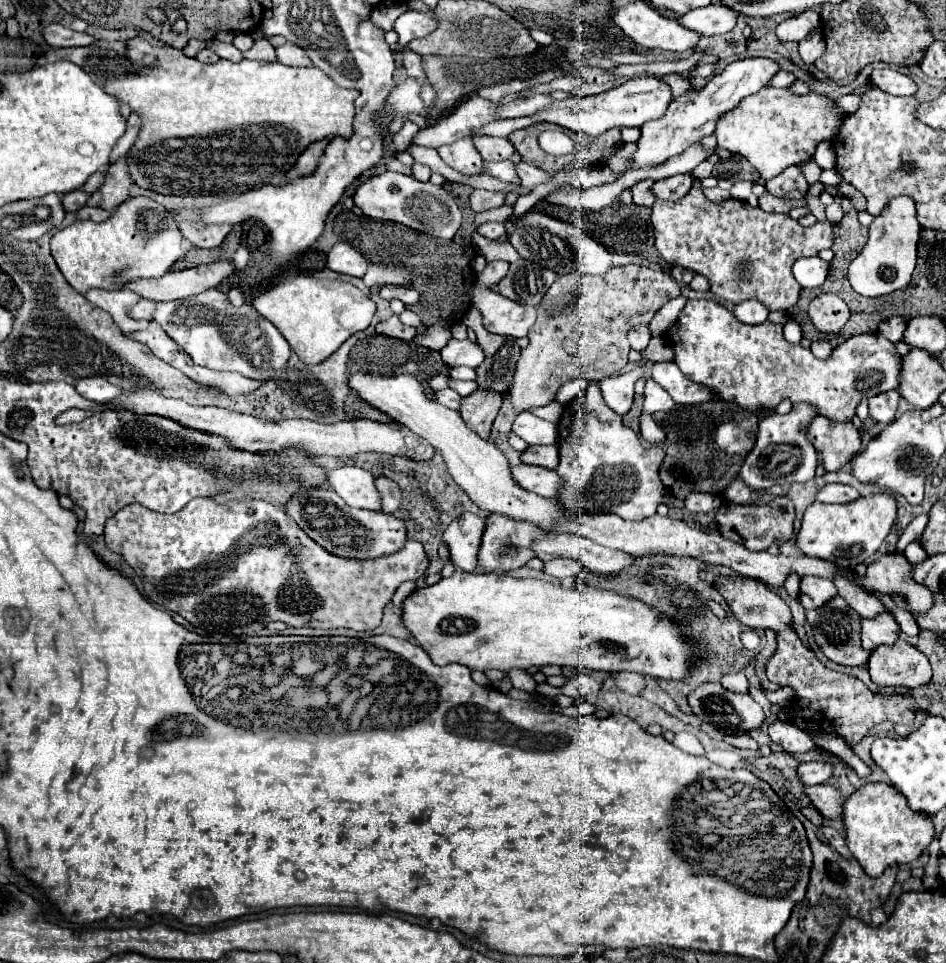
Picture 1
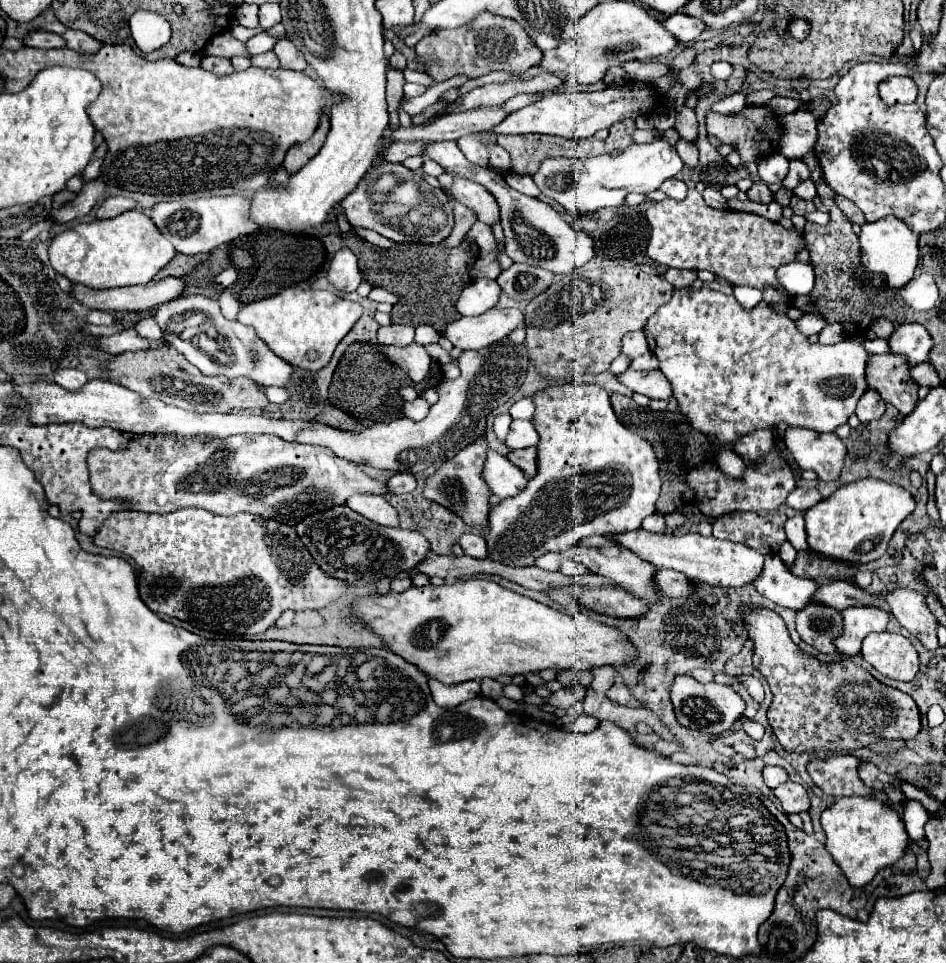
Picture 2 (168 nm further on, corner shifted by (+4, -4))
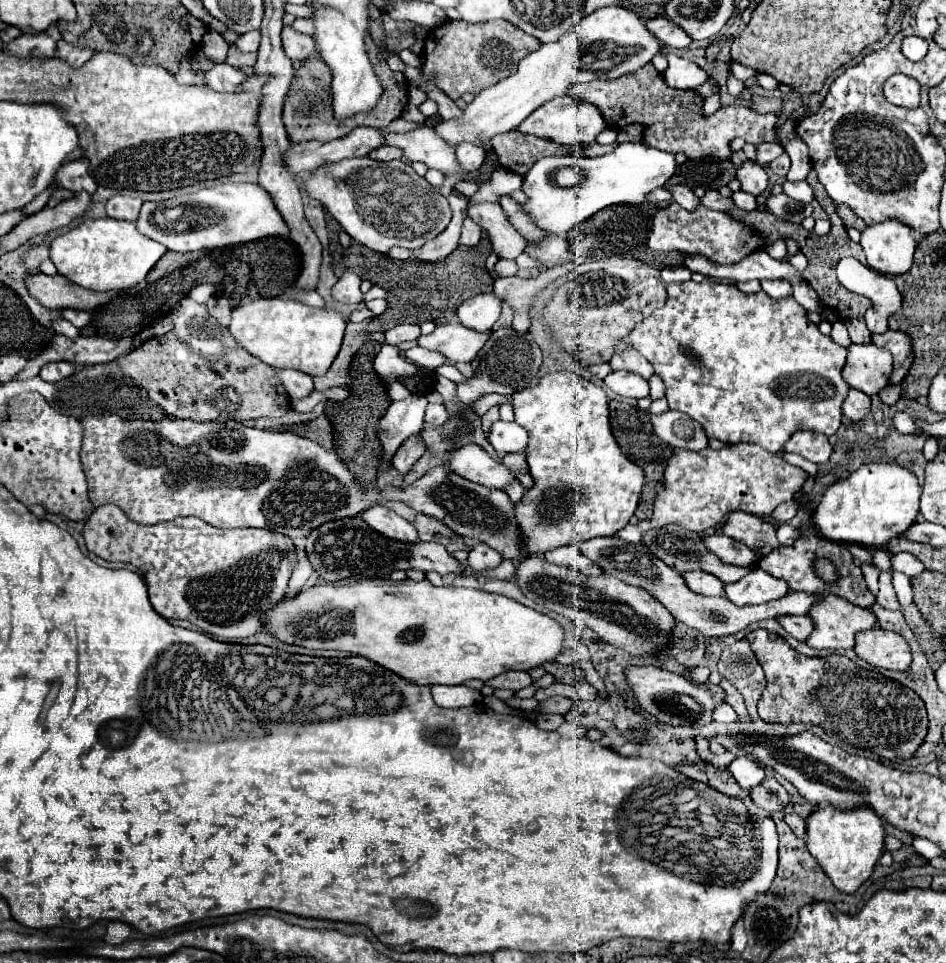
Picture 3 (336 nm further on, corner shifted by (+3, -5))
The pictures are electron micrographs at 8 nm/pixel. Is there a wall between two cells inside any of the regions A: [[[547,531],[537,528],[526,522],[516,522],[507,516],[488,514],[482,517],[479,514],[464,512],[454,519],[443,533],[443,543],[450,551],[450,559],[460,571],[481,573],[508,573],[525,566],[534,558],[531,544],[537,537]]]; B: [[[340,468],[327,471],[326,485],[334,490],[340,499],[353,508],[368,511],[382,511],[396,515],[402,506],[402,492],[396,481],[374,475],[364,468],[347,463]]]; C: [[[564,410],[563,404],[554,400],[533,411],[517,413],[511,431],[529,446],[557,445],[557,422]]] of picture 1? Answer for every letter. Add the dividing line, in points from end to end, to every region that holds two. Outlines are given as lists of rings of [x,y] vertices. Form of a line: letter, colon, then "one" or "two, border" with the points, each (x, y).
A: two, border (486, 517), (485, 527), (476, 555), (476, 568), (478, 570)
B: two, border (375, 478), (374, 485), (379, 495), (381, 510)
C: two, border (533, 411), (535, 415), (556, 423)

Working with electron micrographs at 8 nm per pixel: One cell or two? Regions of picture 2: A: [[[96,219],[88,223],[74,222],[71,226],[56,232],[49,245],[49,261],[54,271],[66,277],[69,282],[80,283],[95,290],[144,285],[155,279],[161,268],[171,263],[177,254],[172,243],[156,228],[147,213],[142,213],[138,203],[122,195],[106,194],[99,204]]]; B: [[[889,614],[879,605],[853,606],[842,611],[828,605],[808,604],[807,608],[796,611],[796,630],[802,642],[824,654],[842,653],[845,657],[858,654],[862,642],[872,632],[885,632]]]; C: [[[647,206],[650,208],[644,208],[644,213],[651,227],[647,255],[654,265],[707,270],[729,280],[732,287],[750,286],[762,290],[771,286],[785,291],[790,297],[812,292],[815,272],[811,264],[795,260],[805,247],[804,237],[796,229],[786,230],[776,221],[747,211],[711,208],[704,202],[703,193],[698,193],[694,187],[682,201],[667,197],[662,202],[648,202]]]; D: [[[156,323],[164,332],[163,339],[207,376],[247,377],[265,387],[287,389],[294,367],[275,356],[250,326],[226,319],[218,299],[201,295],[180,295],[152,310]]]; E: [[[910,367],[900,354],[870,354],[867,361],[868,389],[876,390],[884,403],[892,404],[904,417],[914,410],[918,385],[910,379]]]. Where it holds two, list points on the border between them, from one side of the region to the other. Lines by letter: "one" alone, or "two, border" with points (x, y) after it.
A: two, border (138, 209), (130, 209), (114, 217), (96, 219)
B: two, border (840, 611), (841, 631), (832, 641), (839, 652)
C: two, border (794, 260), (783, 263), (776, 270), (776, 278), (783, 290)
D: one
E: one

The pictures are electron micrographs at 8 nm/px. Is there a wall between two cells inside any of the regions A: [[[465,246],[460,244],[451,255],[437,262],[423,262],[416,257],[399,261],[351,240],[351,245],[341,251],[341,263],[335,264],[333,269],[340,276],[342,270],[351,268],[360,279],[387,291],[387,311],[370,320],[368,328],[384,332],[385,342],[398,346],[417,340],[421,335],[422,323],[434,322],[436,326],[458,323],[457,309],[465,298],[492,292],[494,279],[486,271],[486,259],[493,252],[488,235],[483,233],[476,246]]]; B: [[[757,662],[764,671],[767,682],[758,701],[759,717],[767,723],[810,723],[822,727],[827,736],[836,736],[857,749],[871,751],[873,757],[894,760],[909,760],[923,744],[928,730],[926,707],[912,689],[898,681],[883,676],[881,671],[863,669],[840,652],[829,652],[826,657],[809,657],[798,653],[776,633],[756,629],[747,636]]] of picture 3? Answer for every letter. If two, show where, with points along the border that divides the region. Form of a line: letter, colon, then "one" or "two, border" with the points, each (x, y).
A: two, border (420, 325), (403, 322), (383, 331)
B: one

